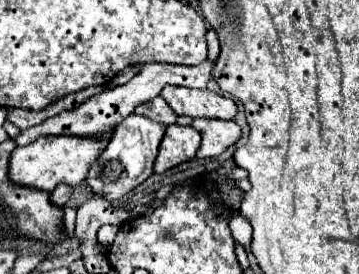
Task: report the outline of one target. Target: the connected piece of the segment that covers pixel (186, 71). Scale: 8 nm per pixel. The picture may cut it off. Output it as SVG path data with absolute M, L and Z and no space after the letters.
M204 61L200 65L194 67L184 67L184 65L170 65L170 63L146 63L142 65L142 71L130 79L126 85L114 87L114 89L104 89L100 93L96 93L94 97L90 97L86 103L82 103L76 109L64 111L52 119L46 119L40 125L34 125L26 131L22 131L16 137L18 145L28 145L32 141L36 141L42 135L80 135L80 137L102 137L108 131L112 131L122 119L126 119L128 115L134 113L136 105L142 105L146 101L152 101L166 85L182 85L182 87L196 87L196 89L204 89L208 85L208 81L212 79L212 67L214 63Z

